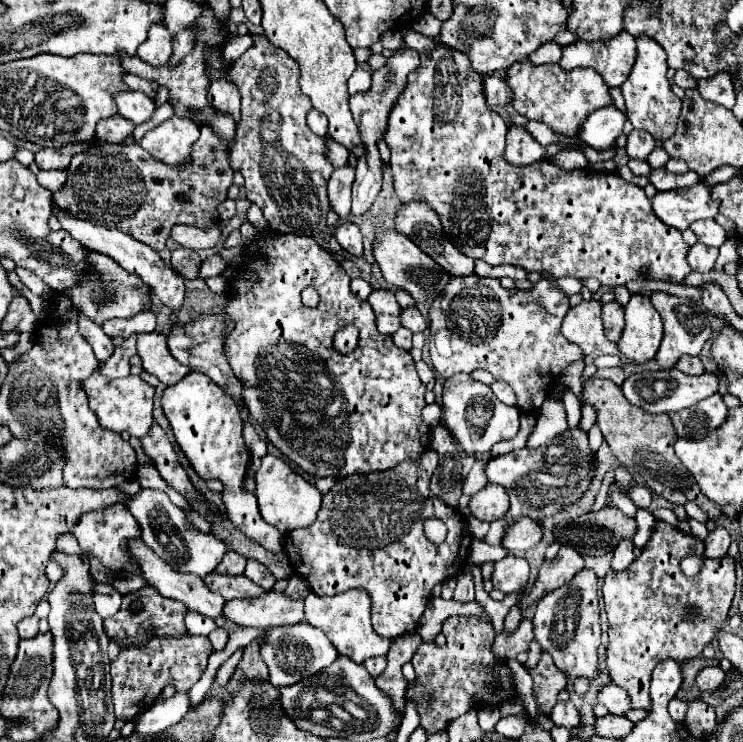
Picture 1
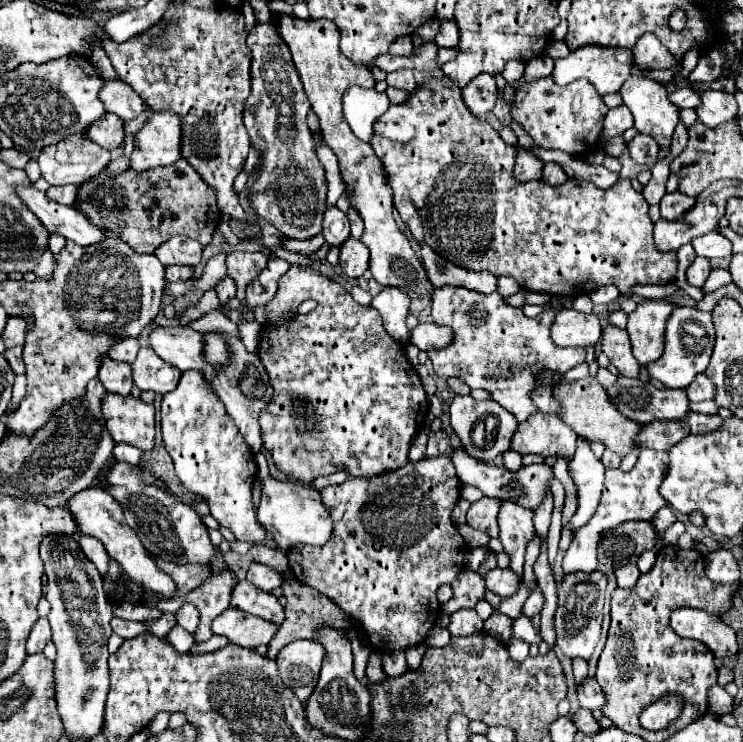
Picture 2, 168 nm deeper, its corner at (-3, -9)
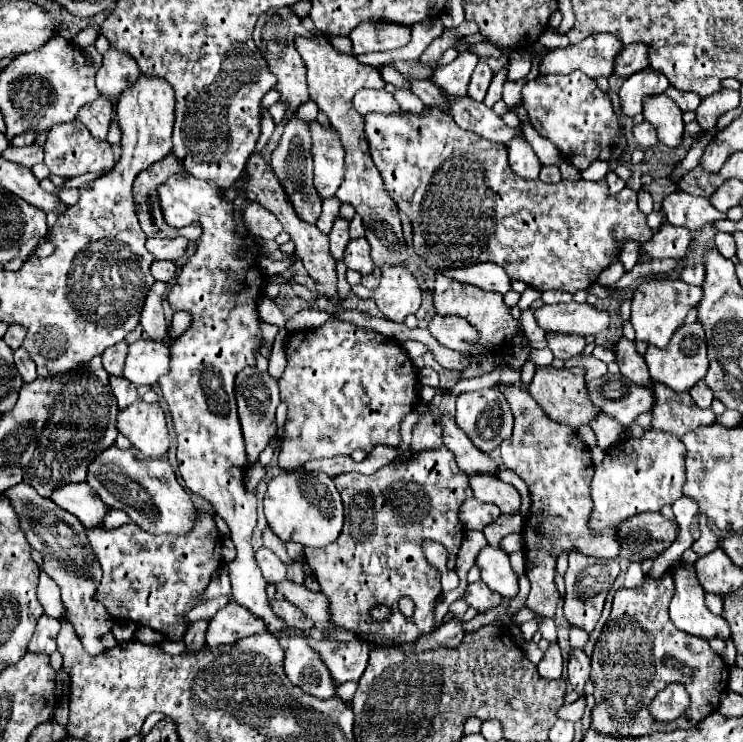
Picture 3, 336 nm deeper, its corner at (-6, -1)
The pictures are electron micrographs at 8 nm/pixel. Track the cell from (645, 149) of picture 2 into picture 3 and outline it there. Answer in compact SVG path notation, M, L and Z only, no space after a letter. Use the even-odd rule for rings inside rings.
M642 121L640 125L634 125L634 139L636 143L646 151L650 147L654 147L658 143L658 135L656 129L652 129L652 125L648 121Z

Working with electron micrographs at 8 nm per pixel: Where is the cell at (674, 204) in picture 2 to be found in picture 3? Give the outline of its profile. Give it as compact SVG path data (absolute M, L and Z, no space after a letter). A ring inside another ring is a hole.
M674 191L664 197L662 211L666 213L668 223L676 227L688 227L688 229L700 229L706 223L714 219L724 219L726 215L716 211L708 197L694 197L682 191Z

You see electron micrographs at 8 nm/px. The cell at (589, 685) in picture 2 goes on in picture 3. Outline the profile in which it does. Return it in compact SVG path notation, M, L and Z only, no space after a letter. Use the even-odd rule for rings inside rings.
M572 649L570 653L568 681L578 695L584 695L584 685L590 681L590 657L580 649Z

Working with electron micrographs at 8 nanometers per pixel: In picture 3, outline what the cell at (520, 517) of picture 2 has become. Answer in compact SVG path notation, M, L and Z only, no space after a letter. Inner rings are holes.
M472 475L470 487L476 499L484 499L486 503L494 503L502 513L518 513L520 511L520 493L514 485L504 483L500 479L488 475Z

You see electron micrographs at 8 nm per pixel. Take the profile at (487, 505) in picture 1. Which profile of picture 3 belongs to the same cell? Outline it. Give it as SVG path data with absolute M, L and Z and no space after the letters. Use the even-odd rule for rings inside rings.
M472 497L462 503L458 517L466 529L484 529L500 517L500 509L496 505L488 505Z

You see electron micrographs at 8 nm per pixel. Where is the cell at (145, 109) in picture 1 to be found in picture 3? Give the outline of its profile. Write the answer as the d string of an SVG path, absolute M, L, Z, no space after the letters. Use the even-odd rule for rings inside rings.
M110 49L104 55L102 67L96 73L96 87L100 95L104 95L106 99L118 101L118 95L122 95L130 85L134 85L138 77L140 77L140 69L130 59L130 55Z

